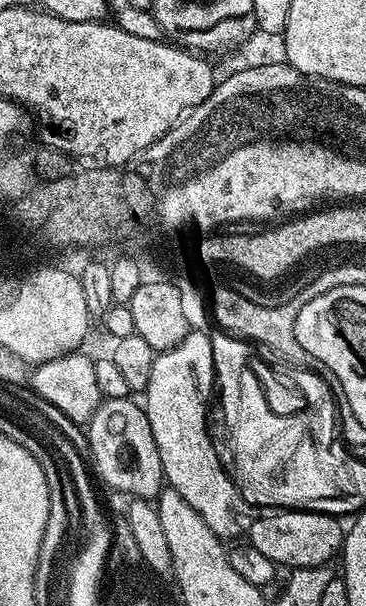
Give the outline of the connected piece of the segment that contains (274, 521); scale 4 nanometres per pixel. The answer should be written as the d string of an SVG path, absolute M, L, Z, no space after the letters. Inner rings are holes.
M284 509L271 511L266 515L256 516L251 524L249 543L261 551L266 558L271 559L275 566L284 570L308 569L325 565L340 556L343 539L345 536L344 526L339 526L340 518L326 511L321 513L309 513L306 509Z

